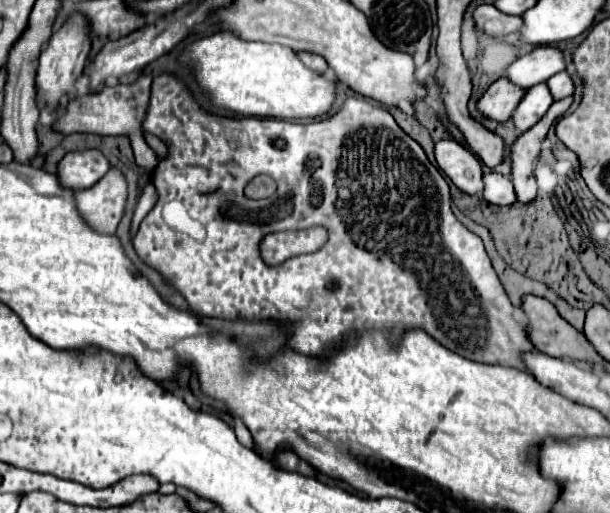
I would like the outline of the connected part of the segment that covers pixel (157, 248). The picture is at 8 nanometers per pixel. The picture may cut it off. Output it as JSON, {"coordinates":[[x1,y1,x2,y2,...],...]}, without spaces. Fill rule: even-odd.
{"coordinates":[[167,73,155,77,143,129,167,143,167,159,171,159,171,169,177,169,177,175,189,175,185,173,189,167,203,167,221,177,221,185,215,191,203,191,201,183,165,187,165,167,157,165,153,169,153,183,159,189,159,203,141,221,135,235,135,251,181,291,193,311,225,319,239,315,245,319,283,319,293,325,287,343,309,357,323,355,329,343,341,343,353,329,391,327,397,333,403,327,423,327,441,345,467,359,525,371,519,355,533,349,527,339,525,321,521,315,515,321,515,307,505,295,481,239,453,215,447,181,429,163,421,145,395,123,385,107,363,95,351,95,335,115,309,125,281,119,227,119,217,115,197,117,195,123,185,123,185,101,195,105,195,111,201,111,191,95,185,93,181,81],[261,173,275,179,277,193,261,201,247,199,243,195,245,185],[171,199,181,201,189,215,203,223,207,229,203,241,171,229,163,221,161,209],[317,225,325,227,329,235,319,251,291,257,277,267,263,263,259,241,267,233,301,231]]}

